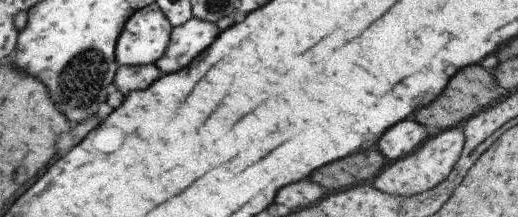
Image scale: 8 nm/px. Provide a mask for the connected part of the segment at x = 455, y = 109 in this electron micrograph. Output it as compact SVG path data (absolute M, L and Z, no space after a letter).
M474 64L472 68L466 66L462 72L458 72L454 78L448 80L446 88L440 92L440 96L436 100L418 108L418 114L414 112L414 120L426 128L436 128L440 131L460 126L470 116L478 114L483 108L492 105L501 98L496 91L497 87L494 76L490 76L482 66L478 66L478 64Z

